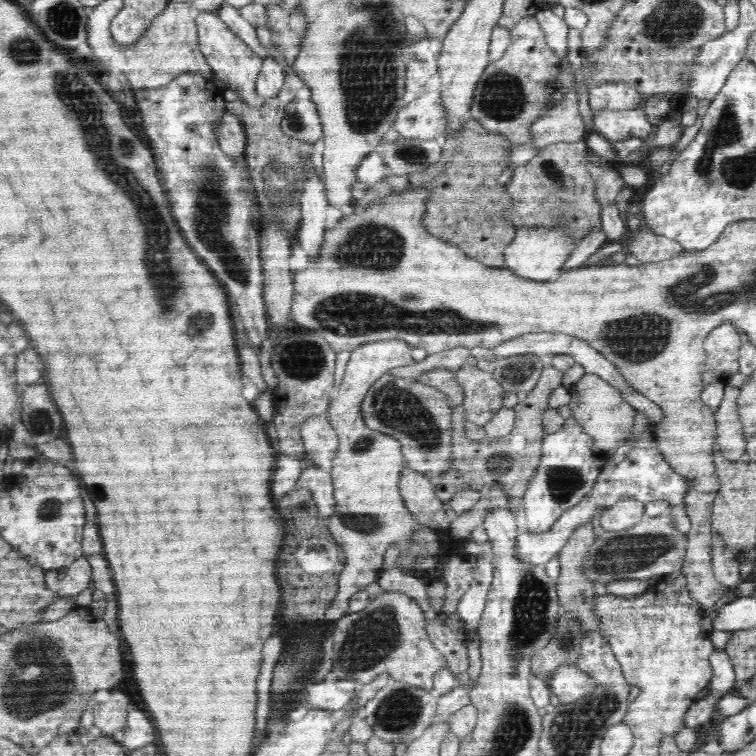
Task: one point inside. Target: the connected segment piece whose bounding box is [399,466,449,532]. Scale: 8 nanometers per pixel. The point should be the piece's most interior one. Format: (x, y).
(418, 493)

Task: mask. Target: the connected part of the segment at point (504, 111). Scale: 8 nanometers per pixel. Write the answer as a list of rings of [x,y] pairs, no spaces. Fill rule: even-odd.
[[[534,16],[521,18],[509,31],[510,46],[500,60],[491,62],[485,69],[469,111],[471,118],[488,131],[500,133],[511,143],[521,145],[531,141],[530,125],[546,112],[546,103],[556,90],[561,60],[548,47],[544,31]]]

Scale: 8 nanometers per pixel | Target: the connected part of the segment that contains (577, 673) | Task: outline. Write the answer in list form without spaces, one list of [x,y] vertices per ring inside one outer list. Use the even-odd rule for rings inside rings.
[[[561,664],[556,667],[553,675],[548,680],[551,694],[555,694],[561,703],[571,703],[593,693],[595,682],[585,672],[582,672],[575,664]]]

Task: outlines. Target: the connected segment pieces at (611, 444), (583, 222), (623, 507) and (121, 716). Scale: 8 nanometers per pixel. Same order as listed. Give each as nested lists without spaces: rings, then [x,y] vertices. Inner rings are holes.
[[[586,372],[572,386],[569,408],[572,409],[572,416],[584,429],[584,433],[592,437],[594,446],[603,453],[622,445],[622,441],[632,432],[634,416],[637,414],[637,411],[626,403],[619,390],[591,372]]]
[[[586,138],[575,143],[545,146],[524,166],[516,167],[505,191],[512,204],[503,216],[516,229],[561,226],[575,240],[582,240],[594,228],[602,229],[601,206],[594,197],[595,183],[588,173],[590,149]]]
[[[622,499],[608,507],[600,515],[600,528],[604,531],[621,531],[640,522],[645,504],[634,499]]]
[[[112,690],[108,702],[94,706],[95,725],[100,728],[102,735],[112,737],[116,730],[124,730],[128,713],[126,706],[128,694],[122,690]]]

